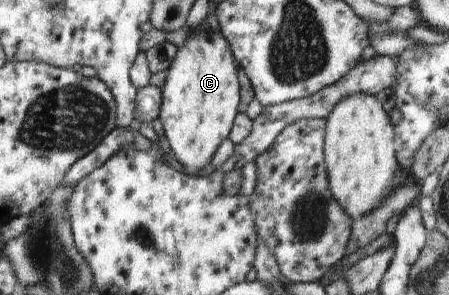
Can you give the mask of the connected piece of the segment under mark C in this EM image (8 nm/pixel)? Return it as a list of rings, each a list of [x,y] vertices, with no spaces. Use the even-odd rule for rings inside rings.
[[[206,26],[191,31],[185,45],[176,49],[162,87],[159,118],[171,153],[189,176],[207,166],[220,144],[228,138],[240,104],[241,85],[237,62],[229,43],[220,33]]]

